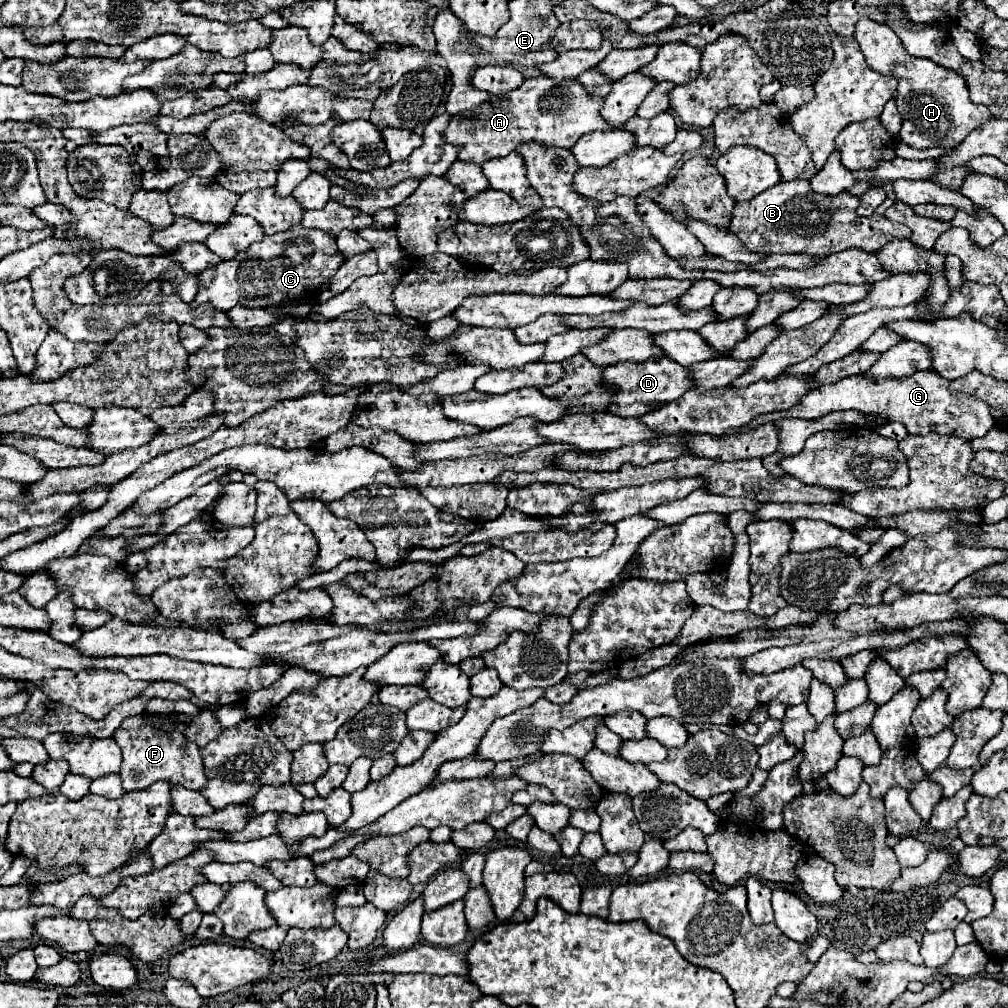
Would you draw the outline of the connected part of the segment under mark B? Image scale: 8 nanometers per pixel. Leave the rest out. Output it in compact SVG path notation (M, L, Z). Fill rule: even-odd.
M807 180L779 182L777 186L761 192L759 196L737 202L729 232L733 232L747 250L757 254L819 254L829 256L849 248L863 248L877 252L895 238L909 238L911 232L905 224L889 222L885 216L859 216L859 196L851 192L839 192L837 196L825 196L811 190Z

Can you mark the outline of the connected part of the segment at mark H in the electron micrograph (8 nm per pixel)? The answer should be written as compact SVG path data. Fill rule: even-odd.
M861 18L855 24L855 40L861 46L865 62L879 74L897 78L897 106L903 118L899 138L913 148L933 148L933 142L961 142L969 132L991 118L985 106L977 106L969 100L965 78L949 68L933 64L933 60L921 60L909 56L889 26L871 18Z

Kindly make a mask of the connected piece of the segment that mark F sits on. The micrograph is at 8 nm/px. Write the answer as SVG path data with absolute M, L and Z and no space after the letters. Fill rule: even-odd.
M129 716L129 720L123 720L123 724L113 734L115 742L123 750L123 764L121 764L121 780L123 790L145 790L157 780L169 780L171 784L181 784L191 790L201 790L207 784L205 766L199 754L199 748L189 748L189 744L183 744L181 732L153 732L141 716Z

